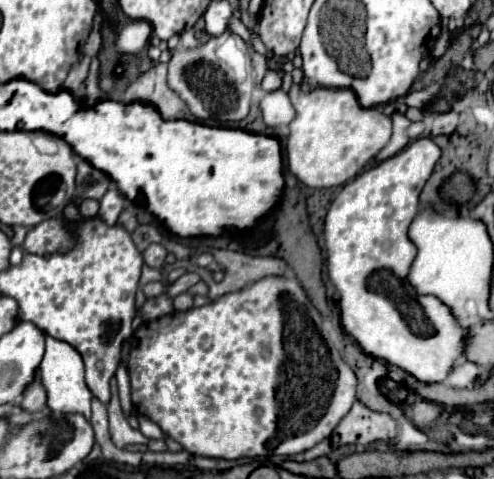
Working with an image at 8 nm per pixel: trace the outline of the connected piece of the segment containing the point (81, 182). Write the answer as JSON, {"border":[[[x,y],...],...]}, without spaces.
{"border":[[[87,161],[77,163],[77,195],[79,197],[101,199],[109,189],[109,183],[111,179],[103,171],[91,167]]]}

